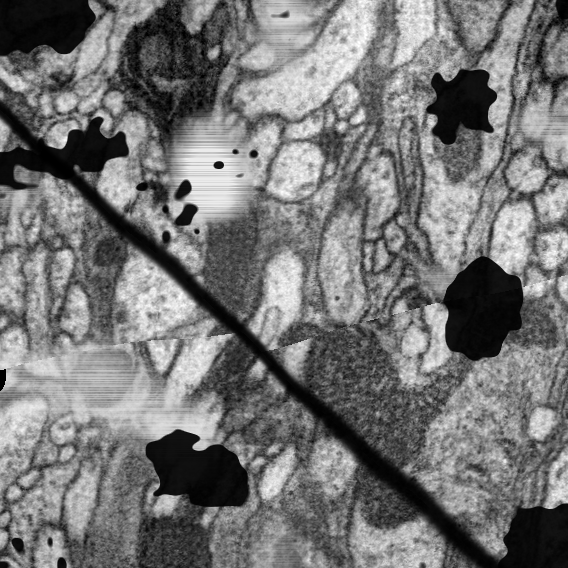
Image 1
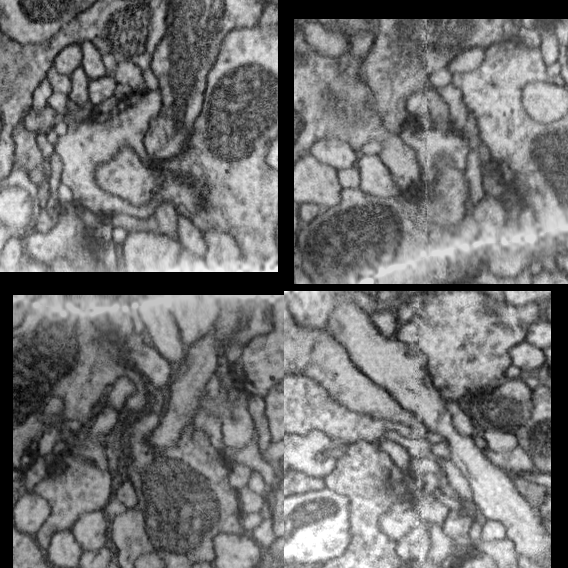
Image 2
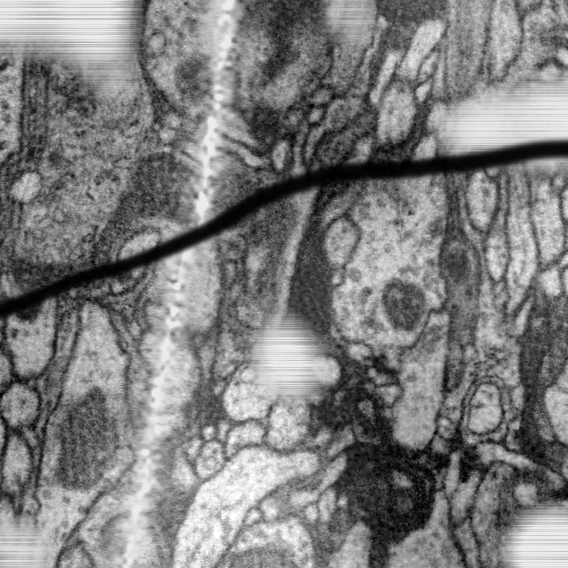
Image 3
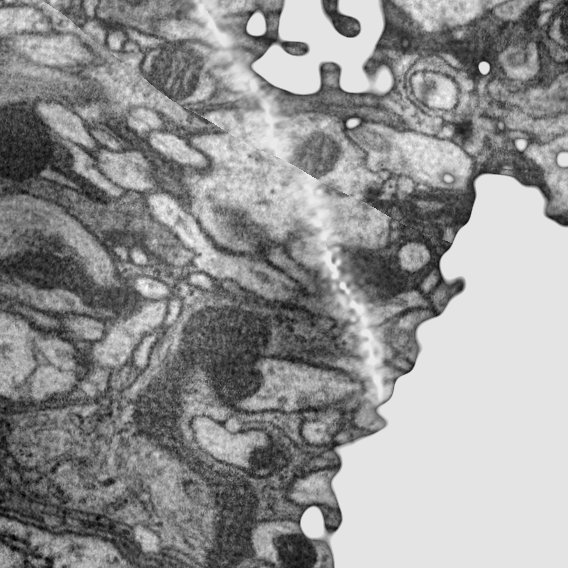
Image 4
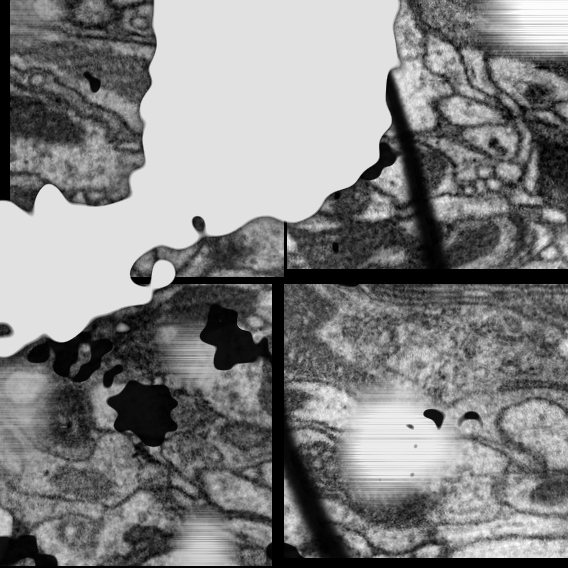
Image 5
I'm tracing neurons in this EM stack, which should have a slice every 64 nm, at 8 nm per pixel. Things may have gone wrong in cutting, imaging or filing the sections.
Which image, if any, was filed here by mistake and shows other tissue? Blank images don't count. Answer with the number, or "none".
2

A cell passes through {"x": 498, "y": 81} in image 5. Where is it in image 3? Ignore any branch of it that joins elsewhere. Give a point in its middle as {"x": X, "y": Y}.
{"x": 394, "y": 123}

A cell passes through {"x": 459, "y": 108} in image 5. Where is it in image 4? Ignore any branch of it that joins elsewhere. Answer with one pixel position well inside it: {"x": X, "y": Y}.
{"x": 176, "y": 149}

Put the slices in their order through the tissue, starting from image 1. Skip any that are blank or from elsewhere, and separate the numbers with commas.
1, 3, 4, 5

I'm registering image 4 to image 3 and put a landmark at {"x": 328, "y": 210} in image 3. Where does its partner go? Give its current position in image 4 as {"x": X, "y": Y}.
{"x": 268, "y": 247}

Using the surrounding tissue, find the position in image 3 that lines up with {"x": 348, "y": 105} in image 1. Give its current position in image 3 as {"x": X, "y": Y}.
{"x": 205, "y": 454}

